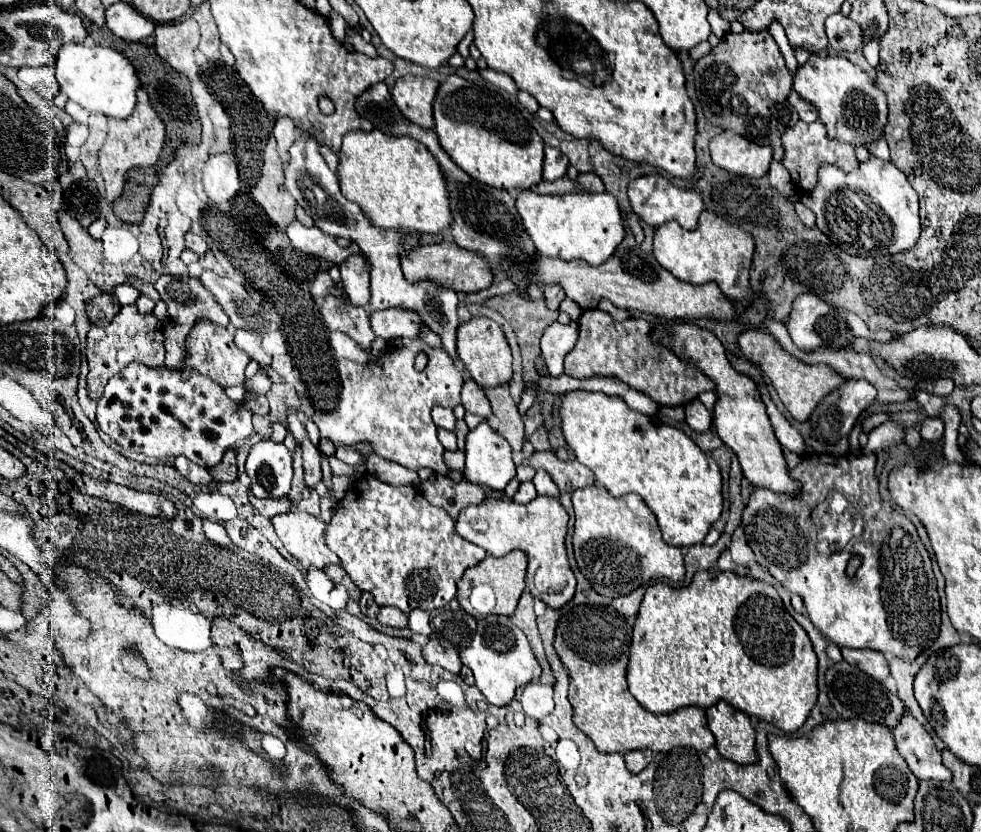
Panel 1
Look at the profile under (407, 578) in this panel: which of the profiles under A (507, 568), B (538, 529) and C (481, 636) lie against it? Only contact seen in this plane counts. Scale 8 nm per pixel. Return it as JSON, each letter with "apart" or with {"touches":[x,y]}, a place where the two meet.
{"A":{"touches":[464,572]},"B":{"touches":[468,539]},"C":"apart"}

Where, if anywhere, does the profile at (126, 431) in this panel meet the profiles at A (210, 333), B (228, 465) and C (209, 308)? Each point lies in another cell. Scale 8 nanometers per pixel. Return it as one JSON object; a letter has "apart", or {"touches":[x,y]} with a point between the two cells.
{"A":{"touches":[201,374]},"B":{"touches":[221,459]},"C":{"touches":[171,367]}}

